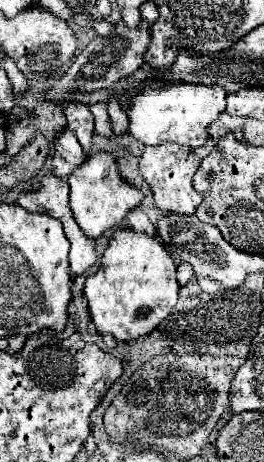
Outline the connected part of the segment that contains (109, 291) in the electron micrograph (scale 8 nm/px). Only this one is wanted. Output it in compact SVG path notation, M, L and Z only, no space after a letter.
M116 229L108 243L108 249L102 255L102 263L94 275L86 277L84 295L88 299L88 311L100 335L114 335L118 341L132 341L154 331L178 303L178 281L176 281L176 263L166 253L162 243L156 237L138 233L134 229Z

